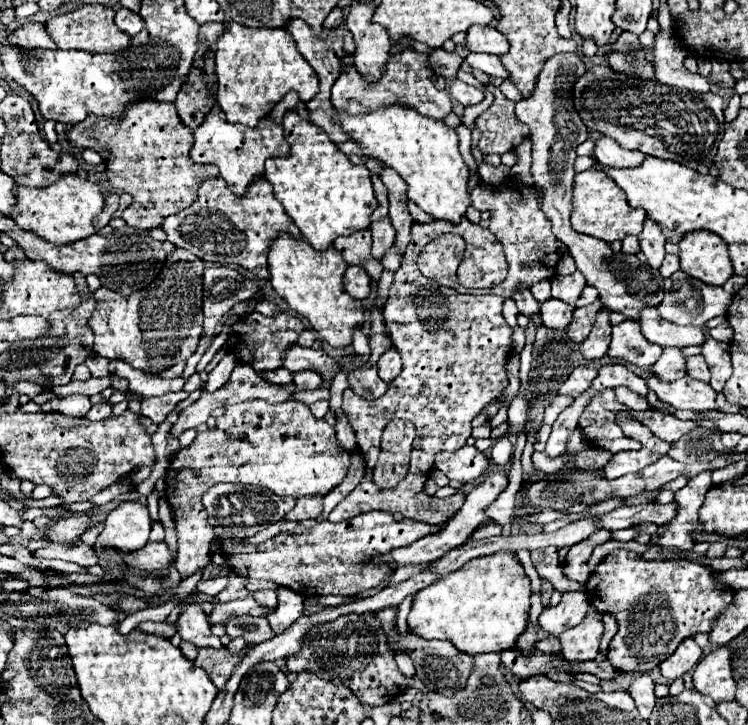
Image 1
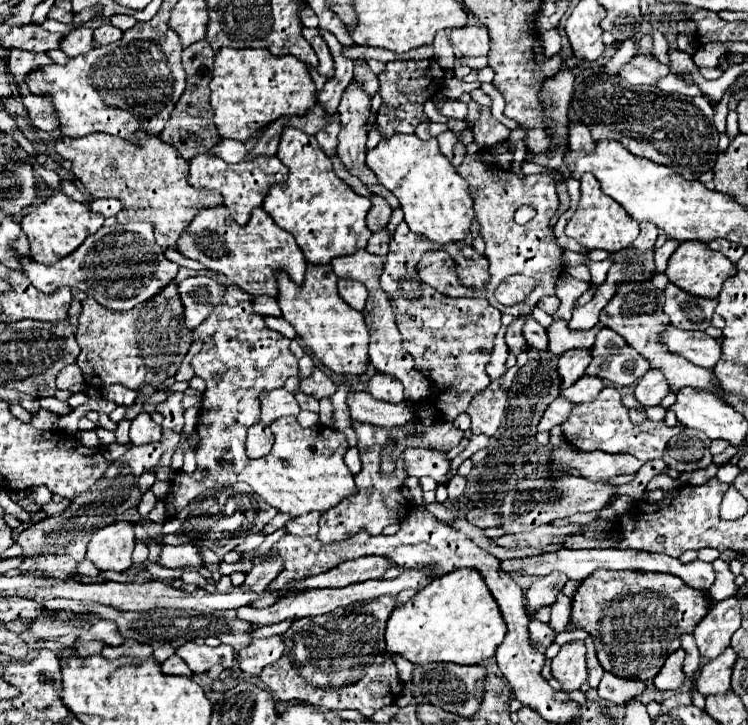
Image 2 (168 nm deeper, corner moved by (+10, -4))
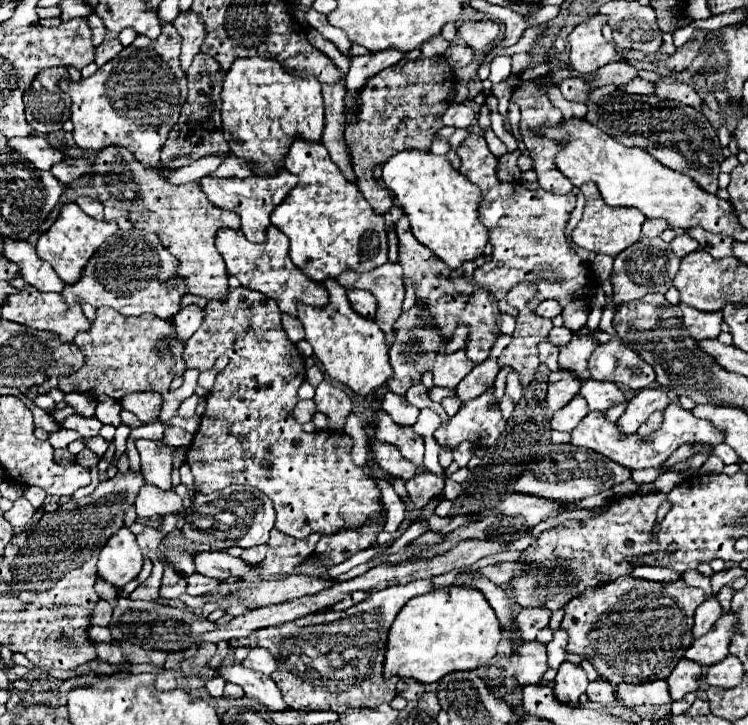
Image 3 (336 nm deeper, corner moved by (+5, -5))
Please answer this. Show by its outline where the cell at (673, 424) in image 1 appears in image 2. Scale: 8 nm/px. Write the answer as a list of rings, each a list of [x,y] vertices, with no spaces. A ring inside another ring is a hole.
[[[604,387],[602,393],[590,401],[590,403],[578,403],[570,411],[570,417],[562,423],[564,437],[570,445],[574,445],[580,451],[606,451],[606,453],[630,453],[638,457],[640,461],[652,461],[660,459],[668,441],[680,433],[682,425],[668,427],[666,423],[654,423],[644,421],[642,425],[636,425],[628,417],[628,409],[622,405],[620,393],[614,387]]]

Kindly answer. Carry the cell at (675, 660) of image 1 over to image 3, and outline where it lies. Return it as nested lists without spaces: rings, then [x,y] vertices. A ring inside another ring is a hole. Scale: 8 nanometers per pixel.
[[[683,658],[679,662],[679,666],[675,666],[671,676],[667,678],[669,690],[671,690],[671,698],[673,700],[681,700],[685,694],[699,690],[701,674],[703,674],[703,666],[701,664]]]

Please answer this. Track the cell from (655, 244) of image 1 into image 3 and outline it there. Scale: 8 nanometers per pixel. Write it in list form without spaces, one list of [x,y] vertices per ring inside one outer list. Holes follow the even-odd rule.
[[[655,218],[655,220],[645,220],[645,224],[643,224],[643,236],[649,236],[649,238],[653,238],[653,236],[659,236],[663,230],[667,230],[669,226],[667,226],[667,220],[663,220],[663,218]]]

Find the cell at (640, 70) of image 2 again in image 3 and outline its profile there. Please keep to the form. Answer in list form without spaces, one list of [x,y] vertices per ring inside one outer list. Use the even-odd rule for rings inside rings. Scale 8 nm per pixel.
[[[613,62],[613,64],[607,64],[603,68],[599,68],[599,72],[595,72],[589,80],[591,88],[601,88],[605,84],[625,84],[629,80],[633,80],[637,76],[637,68],[629,62]]]

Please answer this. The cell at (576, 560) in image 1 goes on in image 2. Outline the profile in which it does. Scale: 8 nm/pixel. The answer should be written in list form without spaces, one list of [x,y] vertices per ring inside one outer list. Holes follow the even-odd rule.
[[[552,571],[550,575],[536,579],[528,587],[528,591],[526,591],[526,603],[530,607],[528,609],[528,615],[532,615],[536,607],[552,605],[554,603],[554,597],[566,585],[566,581],[568,581],[568,577],[564,573],[558,573],[558,571]]]

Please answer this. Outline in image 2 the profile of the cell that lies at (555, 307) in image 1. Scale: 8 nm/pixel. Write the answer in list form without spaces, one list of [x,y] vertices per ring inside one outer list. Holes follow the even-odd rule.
[[[556,319],[552,321],[552,325],[546,329],[548,331],[548,339],[550,339],[550,345],[548,349],[554,353],[554,355],[562,355],[566,349],[576,349],[576,347],[592,347],[594,341],[596,341],[596,335],[598,331],[602,329],[604,325],[598,323],[594,329],[590,329],[588,333],[572,333],[566,325],[564,319]]]

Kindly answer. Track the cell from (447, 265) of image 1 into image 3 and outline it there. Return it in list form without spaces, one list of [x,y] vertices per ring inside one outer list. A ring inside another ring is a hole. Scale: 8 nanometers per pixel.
[[[469,134],[463,144],[457,148],[457,156],[461,158],[461,174],[465,174],[475,186],[479,186],[483,200],[479,204],[479,222],[489,230],[489,242],[493,246],[493,262],[499,266],[489,266],[483,264],[481,268],[477,268],[473,274],[475,282],[487,290],[491,290],[491,294],[497,298],[499,310],[507,312],[511,316],[517,316],[517,310],[513,306],[507,304],[507,292],[521,284],[521,282],[531,282],[537,286],[537,296],[533,300],[527,302],[527,306],[531,310],[535,310],[535,306],[539,302],[543,302],[545,298],[553,298],[557,300],[561,306],[567,306],[571,300],[587,300],[595,294],[597,284],[591,280],[591,266],[589,262],[585,264],[571,248],[565,236],[565,226],[569,220],[571,210],[575,208],[575,194],[565,194],[565,196],[555,196],[555,194],[547,194],[547,190],[539,188],[539,190],[527,190],[521,182],[499,182],[495,172],[497,172],[497,158],[489,152],[487,142],[481,134]]]

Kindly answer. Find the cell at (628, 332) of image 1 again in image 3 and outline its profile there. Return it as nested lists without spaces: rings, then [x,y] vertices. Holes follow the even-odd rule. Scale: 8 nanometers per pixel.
[[[611,338],[607,344],[599,344],[589,358],[589,372],[593,380],[609,380],[623,384],[629,390],[643,390],[655,382],[655,372],[637,352],[623,346],[619,338]]]

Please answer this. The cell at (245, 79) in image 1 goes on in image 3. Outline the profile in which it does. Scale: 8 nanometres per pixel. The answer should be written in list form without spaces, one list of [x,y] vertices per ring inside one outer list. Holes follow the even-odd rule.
[[[239,58],[233,62],[231,70],[223,82],[223,132],[233,156],[243,158],[245,162],[257,164],[253,172],[257,176],[275,176],[283,166],[283,158],[289,152],[289,146],[295,138],[307,142],[321,142],[323,134],[323,96],[321,84],[315,78],[299,78],[283,70],[283,66],[271,58]]]

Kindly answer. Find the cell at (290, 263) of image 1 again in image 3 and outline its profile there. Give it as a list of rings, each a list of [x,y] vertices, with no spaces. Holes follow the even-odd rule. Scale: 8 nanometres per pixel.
[[[337,280],[325,282],[325,288],[329,292],[329,306],[297,306],[307,342],[313,346],[315,356],[333,380],[349,386],[357,396],[369,396],[385,386],[393,376],[385,334],[373,320],[363,320],[359,314],[355,314],[355,310],[351,310],[351,304],[347,302],[347,292],[343,290],[343,286],[337,284]]]

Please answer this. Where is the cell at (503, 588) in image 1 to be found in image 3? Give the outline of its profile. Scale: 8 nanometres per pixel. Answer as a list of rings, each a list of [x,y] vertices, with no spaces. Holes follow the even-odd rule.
[[[453,586],[447,590],[435,590],[429,594],[421,594],[411,598],[401,612],[395,616],[389,636],[387,636],[387,648],[385,648],[385,662],[383,662],[383,676],[399,676],[399,678],[413,678],[423,684],[439,682],[445,674],[455,670],[475,670],[485,666],[493,656],[495,648],[501,640],[501,626],[491,610],[489,602],[483,598],[483,594],[467,586]]]

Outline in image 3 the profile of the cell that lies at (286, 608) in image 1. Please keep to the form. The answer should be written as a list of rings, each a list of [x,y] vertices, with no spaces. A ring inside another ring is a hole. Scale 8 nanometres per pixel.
[[[251,648],[247,658],[241,664],[245,668],[265,672],[265,674],[271,674],[275,670],[275,658],[271,658],[271,654],[267,654],[267,650],[263,650],[263,648]]]

